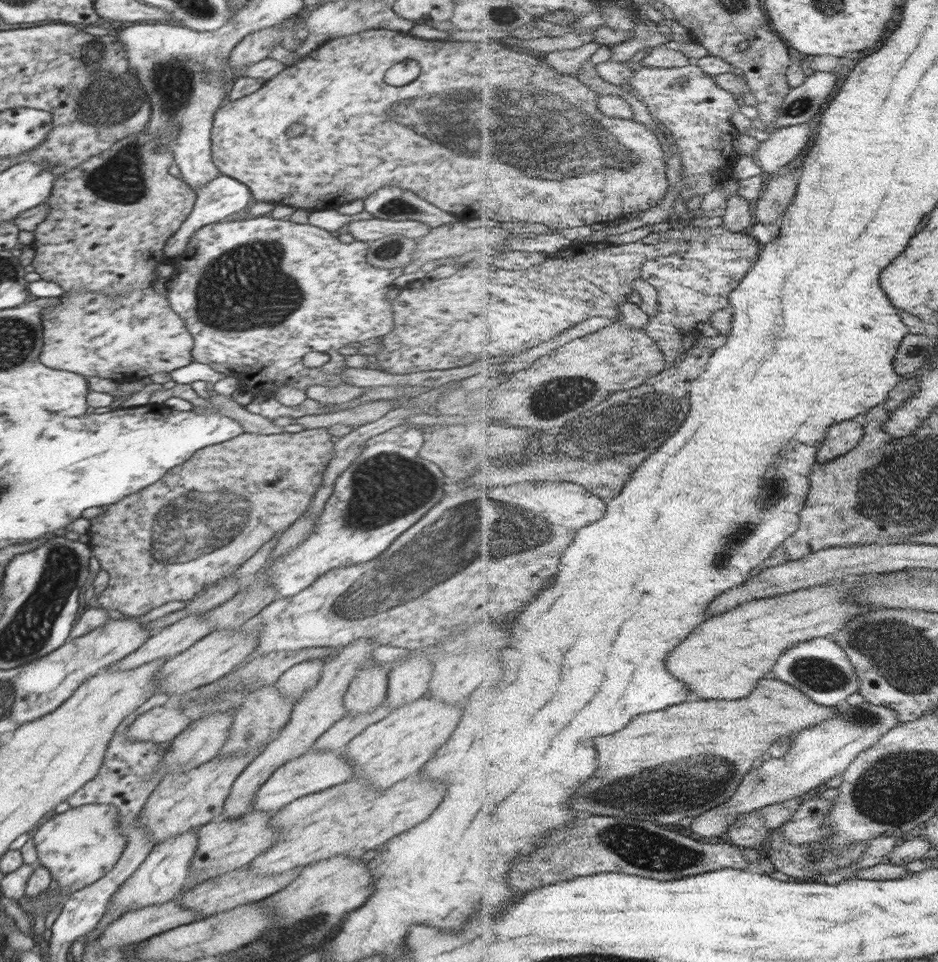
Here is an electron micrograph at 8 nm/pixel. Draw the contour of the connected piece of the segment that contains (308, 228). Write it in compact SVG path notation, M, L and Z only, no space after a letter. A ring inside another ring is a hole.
M279 206L270 211L268 216L260 215L259 217L250 216L248 219L234 219L233 221L222 220L219 223L212 223L199 228L188 241L184 252L173 258L173 266L176 266L178 273L174 274L170 279L174 281L171 291L167 293L167 299L171 304L172 310L180 319L184 321L188 332L194 339L191 355L194 363L212 364L228 364L232 368L236 368L236 377L239 379L241 392L252 393L257 399L264 399L268 395L271 388L275 392L282 386L295 386L300 390L306 390L309 386L329 386L334 388L343 384L342 373L346 370L344 364L344 351L347 351L352 342L360 343L368 340L378 341L380 338L387 336L394 328L393 310L391 302L385 299L388 290L394 287L394 280L403 274L402 267L392 269L379 269L370 265L366 261L366 253L368 252L368 243L364 241L353 241L352 243L341 242L338 237L332 236L323 228L308 224L296 224L288 221L288 214L284 212L286 208ZM308 352L324 352L328 353L330 360L320 367L309 368L302 363L302 358Z

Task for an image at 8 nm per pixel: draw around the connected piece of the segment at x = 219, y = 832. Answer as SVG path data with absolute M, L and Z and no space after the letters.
M252 810L241 817L226 821L215 819L197 828L197 849L191 863L191 871L195 874L206 874L205 879L211 879L222 873L236 870L248 865L256 856L270 848L279 837L279 830L271 825L273 812Z

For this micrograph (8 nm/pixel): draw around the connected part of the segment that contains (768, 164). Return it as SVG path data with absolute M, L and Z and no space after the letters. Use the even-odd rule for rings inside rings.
M808 123L782 127L778 132L772 132L768 140L762 142L760 148L754 153L754 160L758 162L763 172L779 173L787 168L790 162L794 162L798 154L802 154L802 150L810 144L810 138L812 138L812 125Z

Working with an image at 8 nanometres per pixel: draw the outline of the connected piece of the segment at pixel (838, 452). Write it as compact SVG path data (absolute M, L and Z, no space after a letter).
M852 419L835 424L828 431L827 439L820 449L819 464L852 452L864 440L865 434L865 425L860 424L858 420Z

